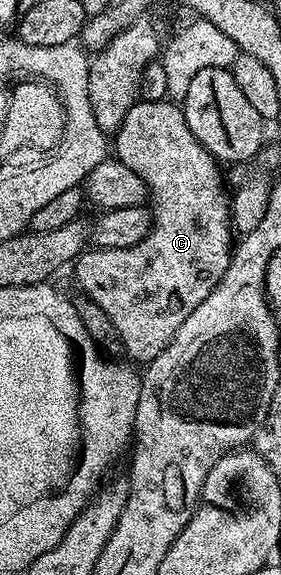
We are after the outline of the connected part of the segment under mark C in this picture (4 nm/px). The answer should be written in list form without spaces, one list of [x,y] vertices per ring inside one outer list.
[[[165,99],[156,102],[139,100],[134,107],[130,107],[130,111],[126,111],[126,119],[122,119],[122,127],[118,127],[114,134],[114,157],[115,160],[126,163],[126,167],[130,167],[130,171],[134,171],[134,175],[138,175],[147,183],[152,210],[152,230],[146,235],[146,239],[142,239],[142,243],[134,243],[134,247],[122,247],[121,249],[93,248],[91,251],[81,253],[74,262],[74,270],[76,269],[76,281],[80,284],[81,291],[88,296],[85,298],[90,299],[91,304],[102,307],[102,311],[106,311],[106,315],[110,315],[110,323],[114,323],[116,334],[120,336],[123,352],[125,354],[128,352],[133,357],[133,359],[131,358],[133,362],[147,363],[158,355],[162,355],[162,351],[166,351],[166,347],[174,339],[178,327],[182,327],[182,323],[186,323],[186,319],[190,319],[190,311],[194,311],[194,307],[198,307],[198,303],[206,300],[210,291],[220,287],[220,281],[223,277],[229,276],[234,256],[234,241],[232,245],[234,230],[230,216],[230,197],[228,193],[227,195],[224,194],[224,181],[220,178],[221,166],[216,158],[210,155],[210,151],[206,151],[206,147],[202,147],[202,143],[198,143],[198,139],[194,139],[194,135],[184,118],[183,108],[171,100]]]

